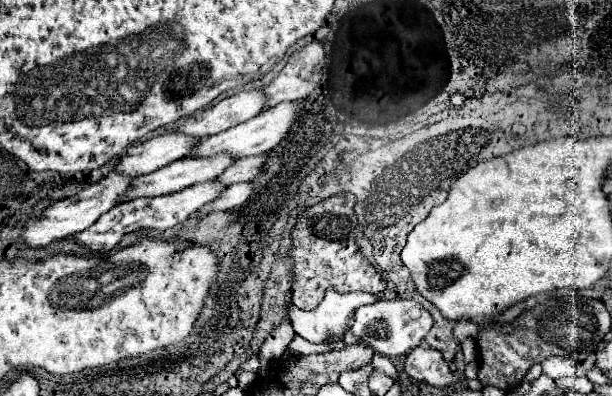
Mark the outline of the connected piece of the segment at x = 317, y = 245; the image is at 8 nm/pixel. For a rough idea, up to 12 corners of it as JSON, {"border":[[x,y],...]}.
{"border":[[352,194],[308,208],[292,232],[294,306],[326,288],[386,288],[360,256]]}

